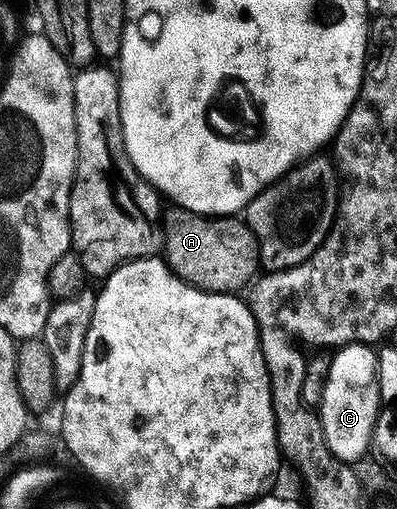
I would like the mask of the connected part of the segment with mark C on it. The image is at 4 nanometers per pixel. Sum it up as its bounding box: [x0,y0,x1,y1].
[317,343,379,465]

